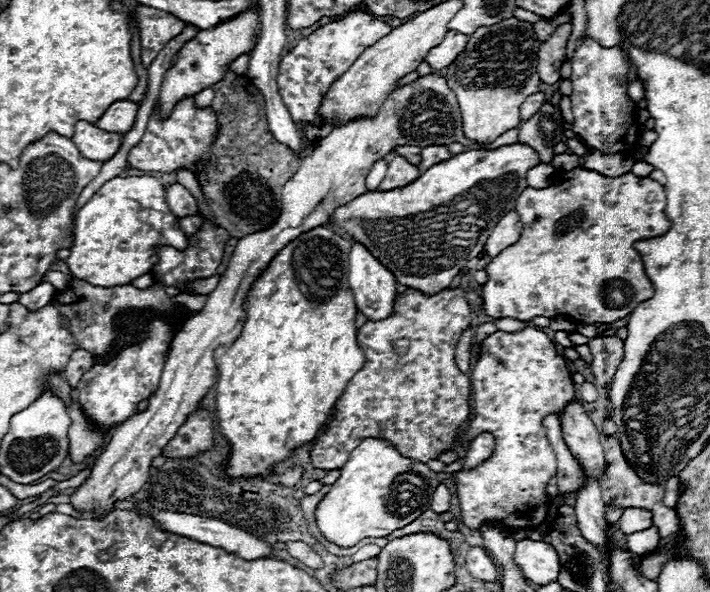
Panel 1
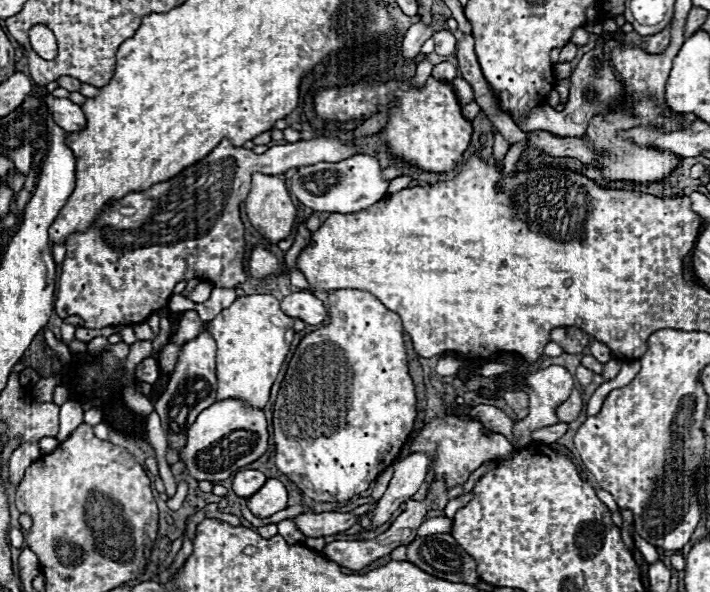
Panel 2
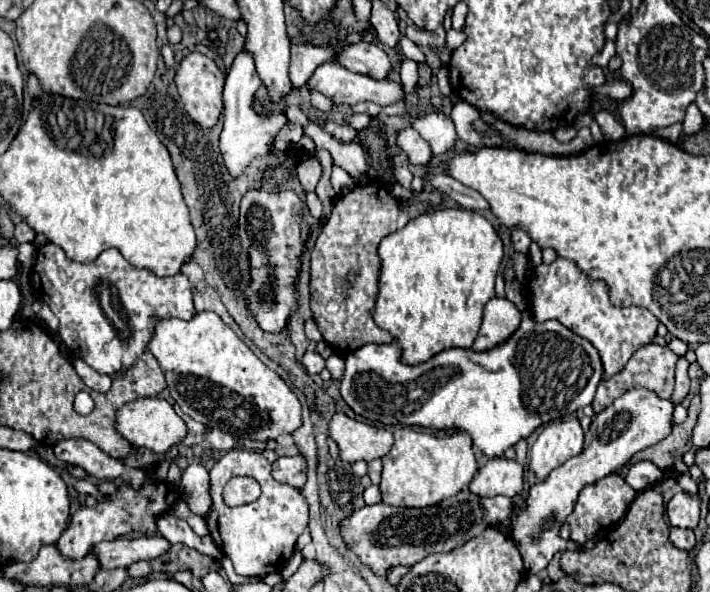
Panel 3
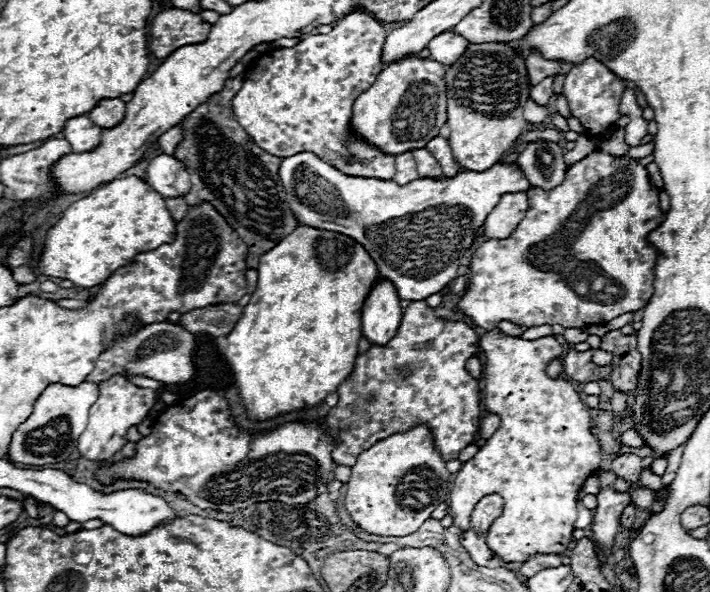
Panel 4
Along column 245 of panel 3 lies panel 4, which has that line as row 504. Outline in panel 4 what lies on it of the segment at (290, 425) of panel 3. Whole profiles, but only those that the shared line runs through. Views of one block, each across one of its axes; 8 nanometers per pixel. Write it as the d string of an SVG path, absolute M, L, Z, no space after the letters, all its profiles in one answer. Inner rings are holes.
M416 426L410 432L392 434L376 442L358 456L346 482L344 510L368 534L408 536L430 518L436 504L450 496L450 488L450 472L434 450L432 432L426 426Z

